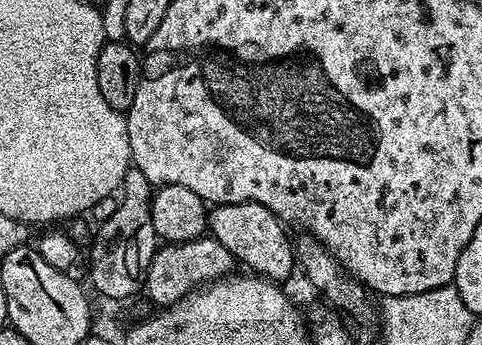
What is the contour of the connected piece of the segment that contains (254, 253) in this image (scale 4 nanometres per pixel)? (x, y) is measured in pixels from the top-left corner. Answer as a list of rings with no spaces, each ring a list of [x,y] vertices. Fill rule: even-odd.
[[[235,202],[234,204],[215,204],[207,212],[207,228],[211,235],[219,241],[226,250],[231,250],[234,261],[238,265],[246,264],[248,271],[254,276],[260,276],[274,282],[285,282],[285,279],[295,272],[295,244],[287,233],[286,225],[267,206],[259,206],[259,202]]]

